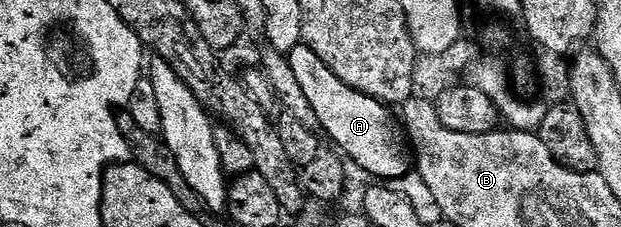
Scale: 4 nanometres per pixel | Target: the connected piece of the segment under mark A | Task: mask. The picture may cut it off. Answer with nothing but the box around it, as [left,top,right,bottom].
[288,43,411,183]

